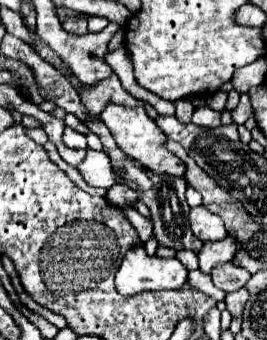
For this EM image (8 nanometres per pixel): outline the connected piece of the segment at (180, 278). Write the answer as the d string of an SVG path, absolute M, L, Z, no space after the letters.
M145 247L131 249L115 275L115 285L121 295L135 295L141 291L181 289L187 283L187 269L179 259L149 257Z

